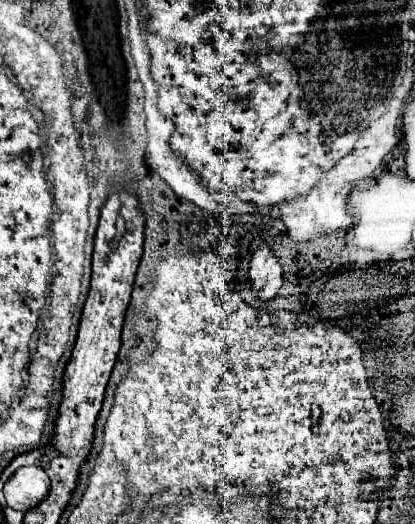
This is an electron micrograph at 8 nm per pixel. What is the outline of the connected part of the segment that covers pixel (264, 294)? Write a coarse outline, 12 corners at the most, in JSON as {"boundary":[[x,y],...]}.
{"boundary":[[267,245],[253,253],[249,279],[255,299],[269,301],[283,269]]}

